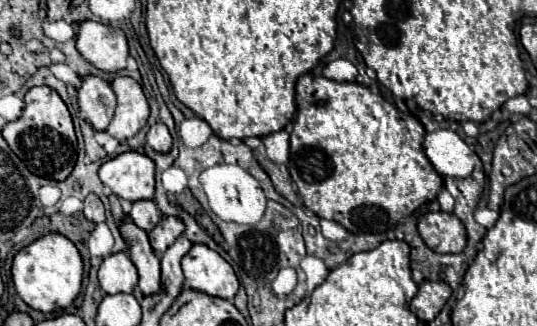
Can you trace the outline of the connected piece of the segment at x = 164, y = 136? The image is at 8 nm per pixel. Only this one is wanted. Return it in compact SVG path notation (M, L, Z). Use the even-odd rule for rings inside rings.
M157 121L147 129L147 145L155 151L169 151L171 149L171 133L163 121Z

